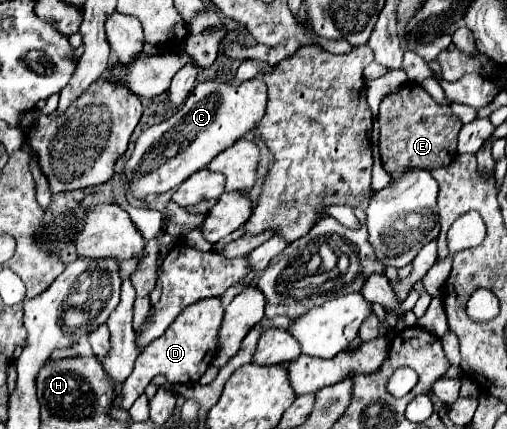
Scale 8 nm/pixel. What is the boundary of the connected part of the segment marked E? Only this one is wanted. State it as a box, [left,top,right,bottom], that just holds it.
[379,84,461,178]

